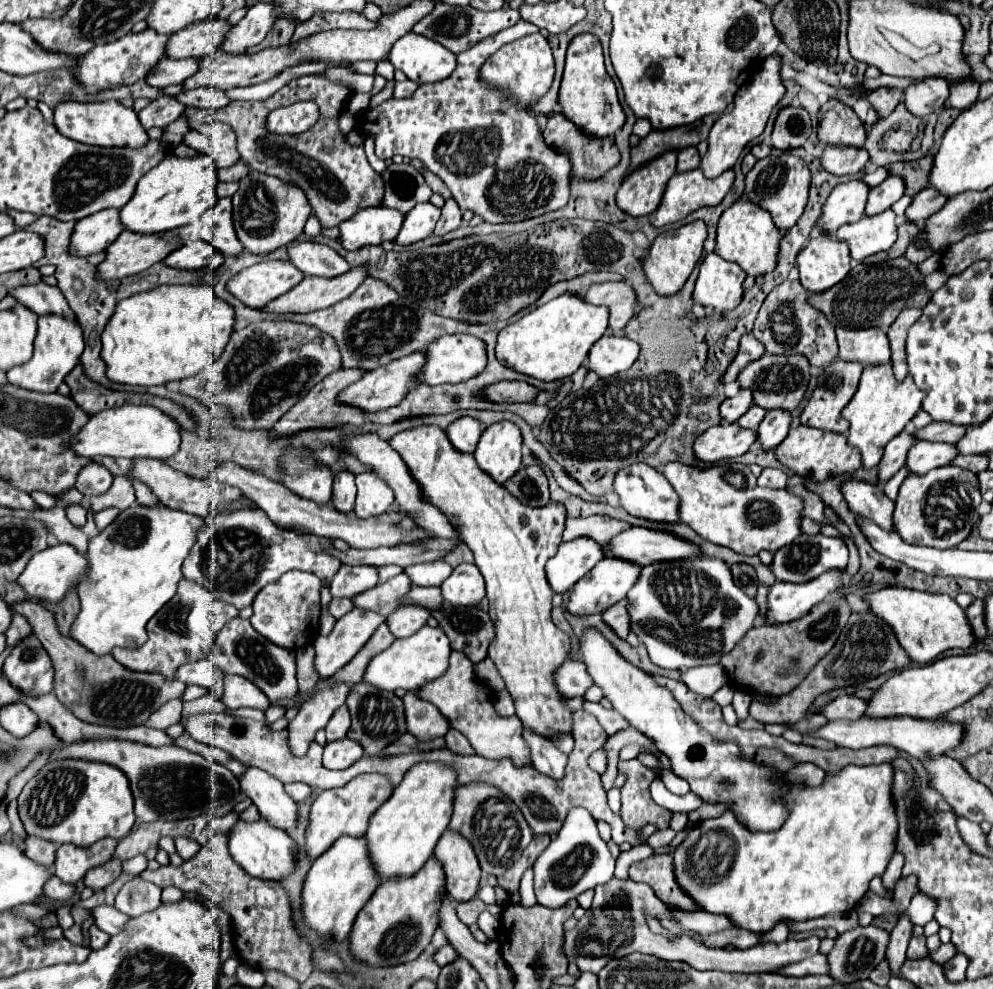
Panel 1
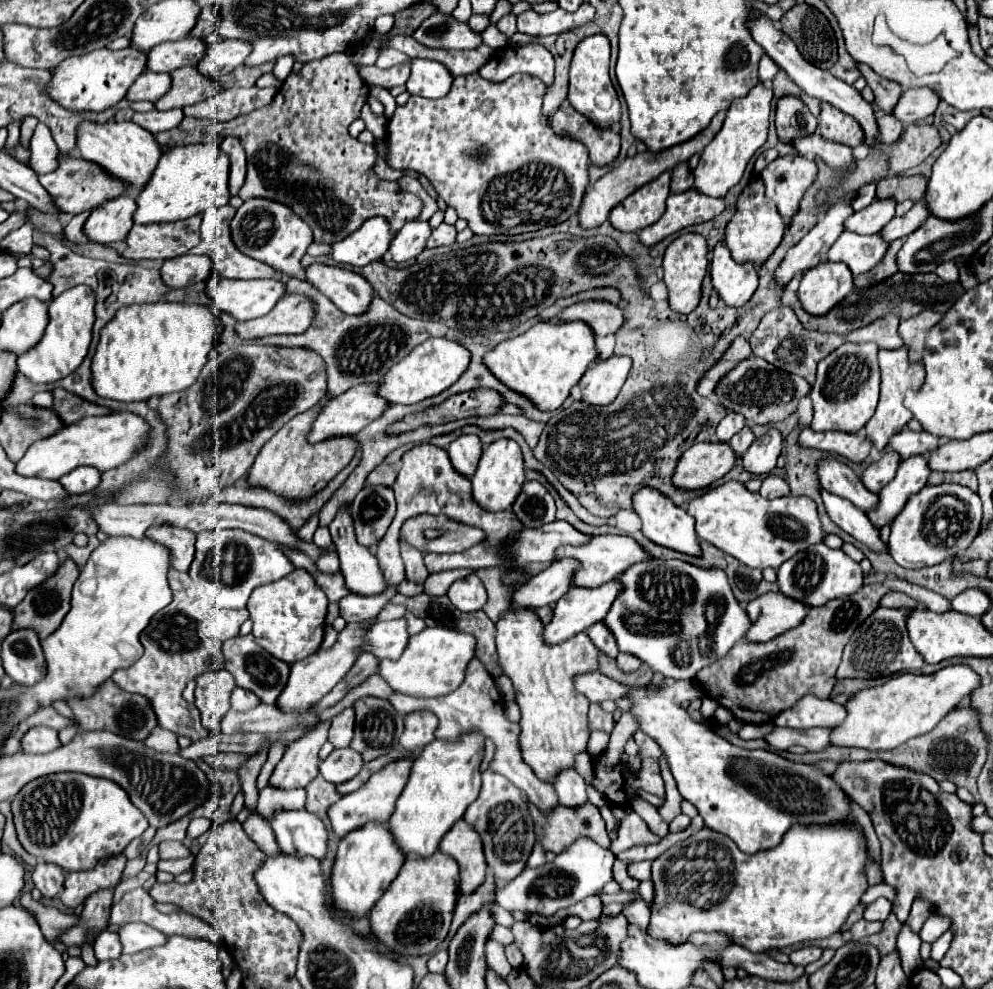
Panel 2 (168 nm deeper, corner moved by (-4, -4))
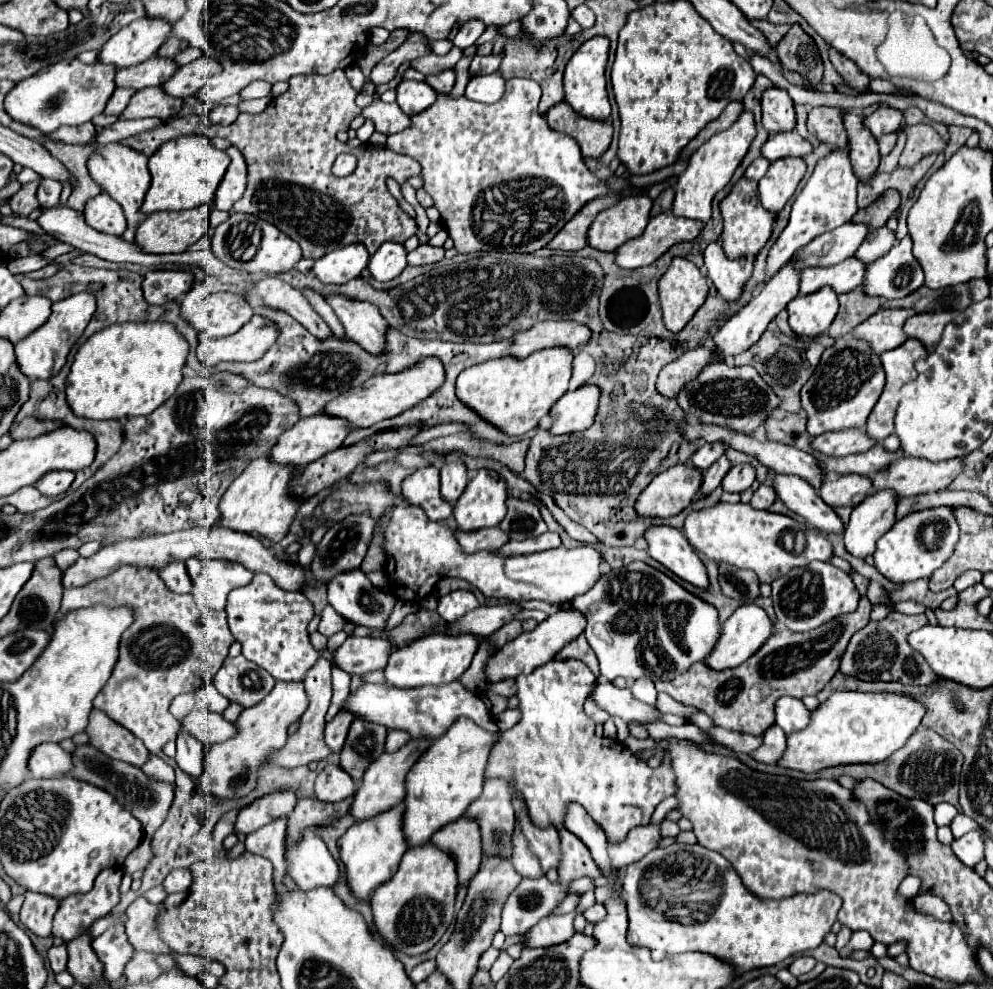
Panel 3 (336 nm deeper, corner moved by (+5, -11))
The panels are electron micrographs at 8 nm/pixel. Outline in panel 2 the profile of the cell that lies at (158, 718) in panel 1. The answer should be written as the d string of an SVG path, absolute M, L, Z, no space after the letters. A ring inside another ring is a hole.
M160 725L144 739L144 743L152 749L158 749L162 753L178 753L178 743L176 743L178 735L174 731L162 729Z

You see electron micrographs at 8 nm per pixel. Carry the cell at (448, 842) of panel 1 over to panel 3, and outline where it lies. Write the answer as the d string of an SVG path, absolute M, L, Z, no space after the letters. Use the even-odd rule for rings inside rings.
M461 816L459 820L437 830L431 836L431 842L453 856L453 860L457 862L461 884L469 882L477 874L477 868L483 860L483 850L479 824L475 820L471 820L469 816Z

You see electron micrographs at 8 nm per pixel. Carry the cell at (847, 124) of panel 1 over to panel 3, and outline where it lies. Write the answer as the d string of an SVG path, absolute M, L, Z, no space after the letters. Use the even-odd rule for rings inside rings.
M811 108L807 118L809 132L825 144L843 148L847 144L847 130L843 124L843 108Z

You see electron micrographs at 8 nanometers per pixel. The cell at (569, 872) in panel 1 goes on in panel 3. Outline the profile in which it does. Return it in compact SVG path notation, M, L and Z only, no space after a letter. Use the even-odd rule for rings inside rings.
M545 876L539 880L523 878L505 902L501 932L505 936L529 932L529 928L549 916L563 898L565 886L551 884Z

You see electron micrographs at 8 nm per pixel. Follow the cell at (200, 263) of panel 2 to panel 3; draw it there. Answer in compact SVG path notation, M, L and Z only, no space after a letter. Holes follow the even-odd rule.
M153 270L145 274L143 296L149 304L165 304L181 298L193 286L193 276L181 270Z

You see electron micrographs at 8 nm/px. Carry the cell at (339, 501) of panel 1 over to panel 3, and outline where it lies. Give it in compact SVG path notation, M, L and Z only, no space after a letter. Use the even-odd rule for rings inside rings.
M357 570L357 572L345 572L345 576L337 576L337 580L333 580L333 584L329 584L329 604L341 612L341 616L355 624L355 626L365 626L365 628L375 628L375 630L383 630L393 606L395 606L395 596L381 592L379 588L375 588L369 578Z

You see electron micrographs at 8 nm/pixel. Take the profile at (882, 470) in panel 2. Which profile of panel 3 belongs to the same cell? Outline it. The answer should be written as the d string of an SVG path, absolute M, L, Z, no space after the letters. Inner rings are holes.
M845 474L845 476L833 476L831 480L825 478L821 482L821 488L817 490L817 496L825 500L831 508L839 506L857 506L867 498L871 492L869 478L857 476L857 474Z

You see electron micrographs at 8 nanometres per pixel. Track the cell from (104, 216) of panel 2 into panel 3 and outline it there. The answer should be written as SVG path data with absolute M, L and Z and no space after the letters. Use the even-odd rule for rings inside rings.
M105 192L91 198L83 214L87 224L99 232L113 236L121 236L125 232L125 216L121 212L121 206L113 202L111 196L107 196Z

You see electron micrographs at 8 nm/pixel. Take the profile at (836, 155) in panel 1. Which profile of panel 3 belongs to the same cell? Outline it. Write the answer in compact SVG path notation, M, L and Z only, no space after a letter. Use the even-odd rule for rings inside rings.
M793 130L769 134L767 142L761 146L761 156L765 156L769 162L785 156L805 156L805 152L809 152L809 142L801 140L801 136L797 136Z

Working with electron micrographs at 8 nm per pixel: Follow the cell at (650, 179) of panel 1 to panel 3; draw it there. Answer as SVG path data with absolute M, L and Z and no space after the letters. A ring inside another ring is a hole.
M645 194L619 200L599 212L587 232L587 244L601 252L615 252L621 244L637 238L647 222L653 200Z

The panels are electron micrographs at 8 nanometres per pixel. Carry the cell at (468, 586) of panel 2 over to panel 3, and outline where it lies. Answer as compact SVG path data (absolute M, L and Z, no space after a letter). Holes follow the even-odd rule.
M455 590L455 592L449 592L447 596L439 598L437 614L445 622L453 622L453 620L461 618L465 612L475 610L477 606L479 606L479 602L477 602L473 592L469 592L469 590Z

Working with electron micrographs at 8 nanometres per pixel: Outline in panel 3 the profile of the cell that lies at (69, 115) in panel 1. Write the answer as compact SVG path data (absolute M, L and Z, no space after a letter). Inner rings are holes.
M107 144L107 146L99 146L97 152L91 156L91 160L87 162L89 174L91 178L115 200L121 204L125 218L127 218L127 230L123 232L125 240L133 240L135 238L135 230L139 228L139 224L147 218L145 214L141 214L141 204L145 198L145 192L149 190L151 184L151 176L147 170L147 156L133 152L131 148L125 148L121 144Z

